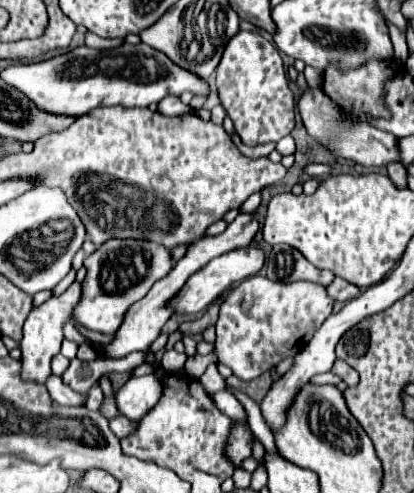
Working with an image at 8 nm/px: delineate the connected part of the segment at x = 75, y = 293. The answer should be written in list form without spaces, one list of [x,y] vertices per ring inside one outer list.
[[[73,283],[65,293],[57,295],[57,297],[51,297],[49,301],[45,301],[43,305],[35,307],[25,325],[23,325],[23,339],[19,341],[21,345],[21,351],[23,351],[23,357],[21,357],[21,363],[23,363],[23,379],[31,379],[31,381],[39,381],[39,383],[45,383],[45,379],[51,375],[51,357],[59,353],[61,349],[61,341],[63,341],[63,325],[71,319],[71,313],[77,305],[77,301],[81,301],[81,283]]]

